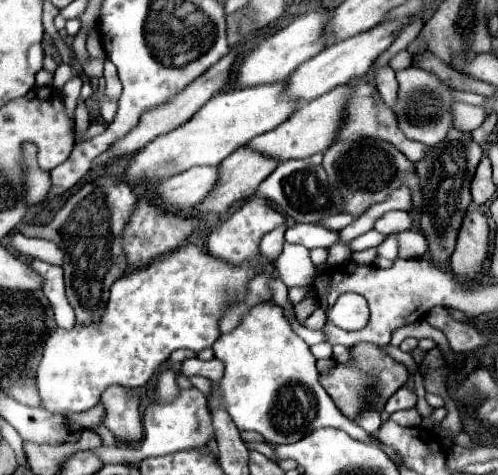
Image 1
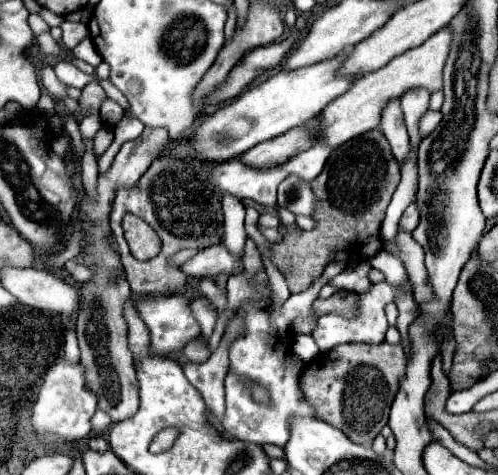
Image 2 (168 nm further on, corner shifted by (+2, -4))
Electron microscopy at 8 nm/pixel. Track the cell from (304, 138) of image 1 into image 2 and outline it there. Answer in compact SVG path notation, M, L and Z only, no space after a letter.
M445 26L439 32L435 32L425 44L421 44L413 50L407 50L401 56L393 58L387 66L361 76L349 92L345 92L337 100L333 100L321 112L319 142L339 146L341 142L347 142L355 136L377 130L381 124L383 108L389 102L399 100L409 90L415 90L415 88L425 88L429 92L441 90L443 88L443 66L445 66L445 60L449 56L451 42L453 42L453 30L449 26Z

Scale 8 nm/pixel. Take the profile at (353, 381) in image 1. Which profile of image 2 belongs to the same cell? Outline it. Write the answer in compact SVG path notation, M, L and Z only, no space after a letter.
M341 344L327 352L319 352L305 366L299 388L305 400L315 408L317 418L333 424L353 442L371 444L389 420L389 408L397 394L405 364L407 358L401 344Z

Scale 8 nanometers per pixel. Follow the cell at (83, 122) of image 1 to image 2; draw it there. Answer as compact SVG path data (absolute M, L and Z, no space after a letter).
M41 66L39 68L39 76L41 76L41 84L43 88L53 94L53 96L65 96L65 84L55 76L51 66Z

